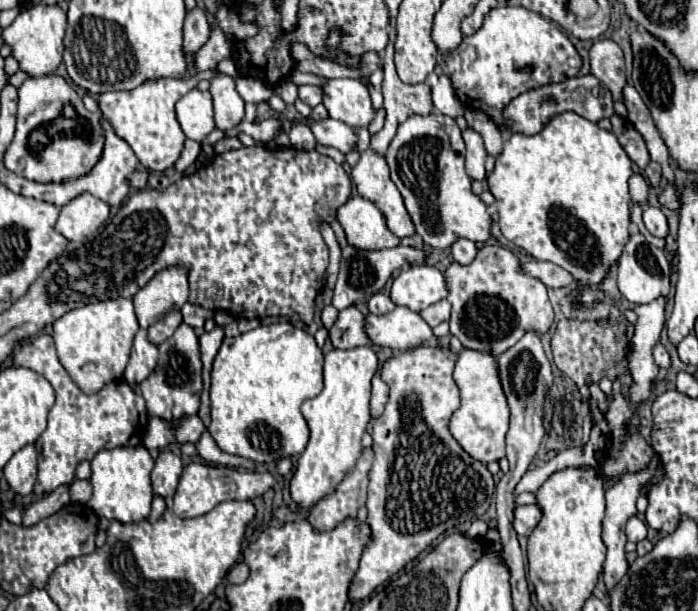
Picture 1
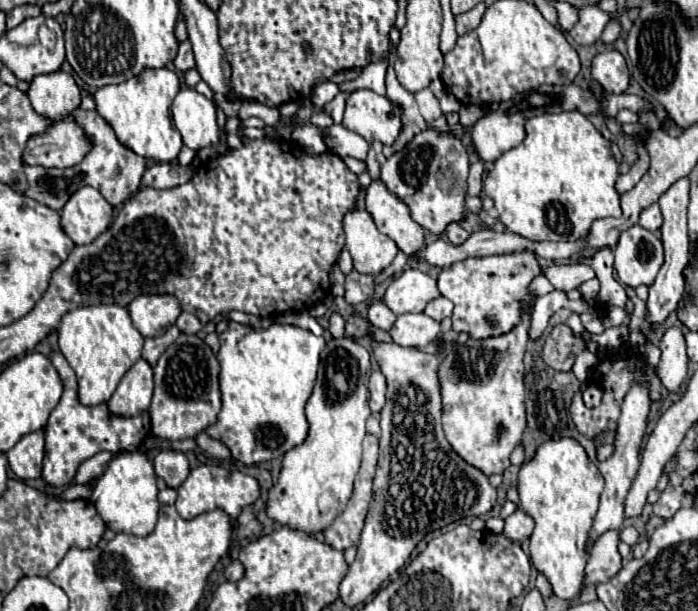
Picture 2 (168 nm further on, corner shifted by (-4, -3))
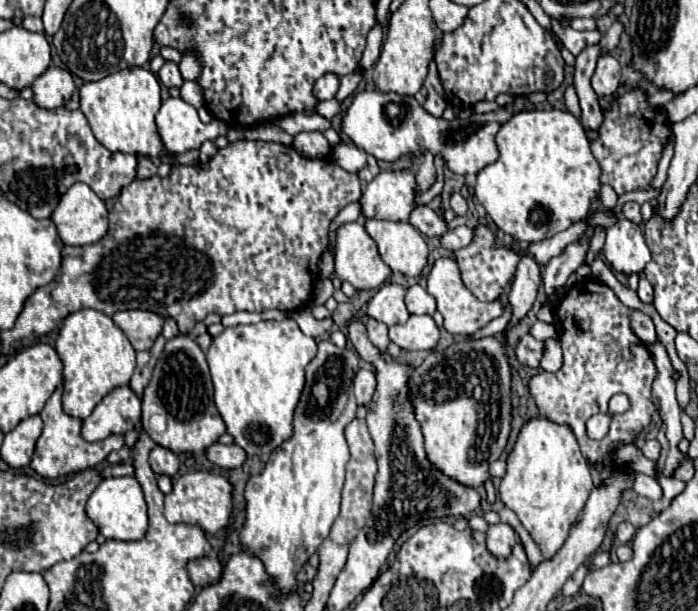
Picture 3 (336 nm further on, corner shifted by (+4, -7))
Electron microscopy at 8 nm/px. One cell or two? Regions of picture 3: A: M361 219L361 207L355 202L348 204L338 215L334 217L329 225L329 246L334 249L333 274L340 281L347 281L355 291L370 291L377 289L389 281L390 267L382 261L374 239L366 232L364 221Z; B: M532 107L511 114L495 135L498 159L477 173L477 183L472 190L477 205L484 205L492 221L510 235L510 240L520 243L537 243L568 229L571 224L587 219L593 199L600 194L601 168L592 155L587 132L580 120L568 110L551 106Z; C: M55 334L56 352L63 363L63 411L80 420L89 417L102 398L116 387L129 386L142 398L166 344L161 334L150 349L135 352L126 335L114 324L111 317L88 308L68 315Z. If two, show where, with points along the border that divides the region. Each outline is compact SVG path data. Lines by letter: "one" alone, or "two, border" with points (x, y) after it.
A: two, border (359, 220), (346, 222), (336, 231), (333, 248)
B: one
C: two, border (135, 352), (134, 370), (131, 374), (129, 385)

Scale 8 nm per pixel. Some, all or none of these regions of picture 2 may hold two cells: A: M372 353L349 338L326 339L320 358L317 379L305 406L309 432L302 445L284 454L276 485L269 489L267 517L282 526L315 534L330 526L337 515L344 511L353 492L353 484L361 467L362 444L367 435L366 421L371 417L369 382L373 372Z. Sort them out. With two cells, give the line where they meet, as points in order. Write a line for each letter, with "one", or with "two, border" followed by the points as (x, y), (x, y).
A: one

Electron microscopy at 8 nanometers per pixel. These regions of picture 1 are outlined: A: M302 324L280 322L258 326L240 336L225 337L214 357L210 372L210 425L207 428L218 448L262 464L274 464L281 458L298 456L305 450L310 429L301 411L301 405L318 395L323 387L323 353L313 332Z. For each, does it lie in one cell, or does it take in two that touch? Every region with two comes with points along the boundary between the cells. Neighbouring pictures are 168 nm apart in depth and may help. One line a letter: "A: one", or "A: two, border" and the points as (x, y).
A: one

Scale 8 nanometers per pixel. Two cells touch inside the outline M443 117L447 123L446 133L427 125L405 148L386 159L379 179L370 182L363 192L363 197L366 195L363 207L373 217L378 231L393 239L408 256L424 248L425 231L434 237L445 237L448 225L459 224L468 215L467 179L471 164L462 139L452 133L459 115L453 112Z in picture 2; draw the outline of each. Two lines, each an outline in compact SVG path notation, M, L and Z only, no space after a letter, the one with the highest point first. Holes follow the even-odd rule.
M453 112L445 113L443 117L447 123L446 133L427 125L405 148L386 159L379 175L387 189L407 205L412 219L434 237L445 237L447 226L464 221L469 211L466 198L470 159L462 139L452 133L452 127L459 122L459 115Z
M382 179L370 182L363 192L363 197L365 195L363 207L373 217L380 233L393 239L399 250L408 256L424 248L425 229L412 219L410 209L387 189Z

